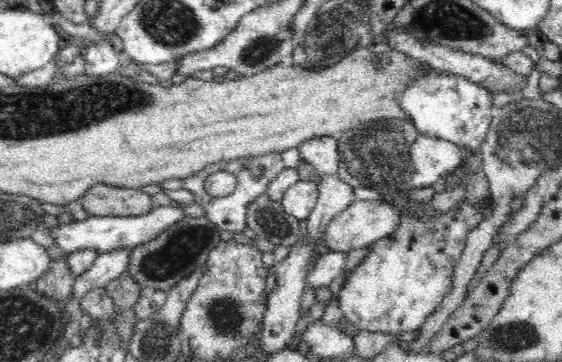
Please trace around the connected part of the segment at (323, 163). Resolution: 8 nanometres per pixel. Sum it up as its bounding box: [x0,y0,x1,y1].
[298,135,340,178]

